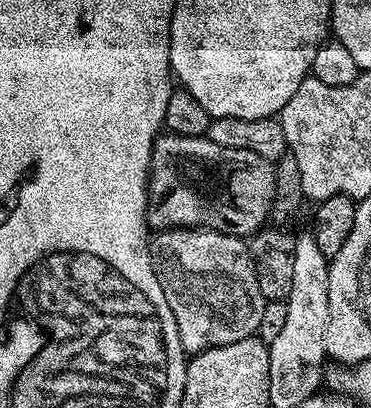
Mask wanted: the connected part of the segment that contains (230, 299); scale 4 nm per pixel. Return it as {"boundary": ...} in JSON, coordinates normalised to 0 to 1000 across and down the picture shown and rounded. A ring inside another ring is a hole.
{"boundary":[[[461,556],[456,566],[418,569],[399,608],[426,699],[437,699],[437,718],[447,718],[447,748],[458,748],[458,767],[469,767],[469,797],[480,797],[480,826],[499,863],[553,860],[690,821],[717,735],[706,708],[695,708],[690,642],[679,637],[671,598],[650,578],[512,556]]]}

